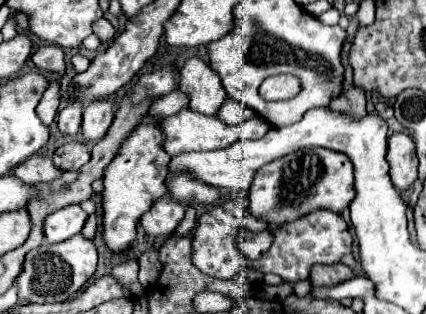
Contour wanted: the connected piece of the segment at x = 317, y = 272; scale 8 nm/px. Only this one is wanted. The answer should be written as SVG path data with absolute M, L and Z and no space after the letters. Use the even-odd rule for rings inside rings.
M335 263L335 265L315 265L311 269L311 283L313 287L333 287L337 283L349 281L353 277L353 271L347 265Z

